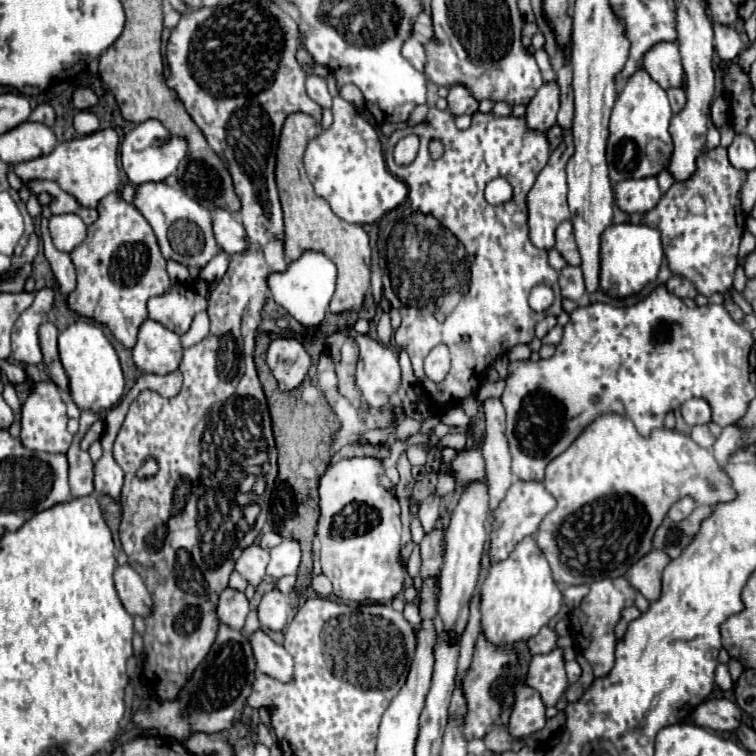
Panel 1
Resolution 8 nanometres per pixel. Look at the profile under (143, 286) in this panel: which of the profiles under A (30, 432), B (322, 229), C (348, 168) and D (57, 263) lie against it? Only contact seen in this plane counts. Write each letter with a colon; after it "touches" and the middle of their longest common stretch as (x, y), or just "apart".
A: apart
B: apart
C: apart
D: touches (75, 273)

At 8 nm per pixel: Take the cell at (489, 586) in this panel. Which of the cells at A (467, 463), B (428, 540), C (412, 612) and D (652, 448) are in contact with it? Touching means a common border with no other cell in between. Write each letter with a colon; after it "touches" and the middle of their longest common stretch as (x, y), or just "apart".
A: apart
B: apart
C: apart
D: touches (548, 562)

